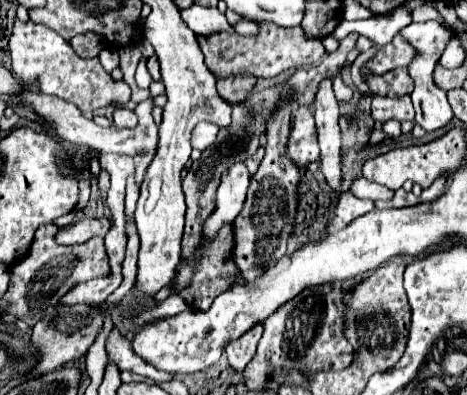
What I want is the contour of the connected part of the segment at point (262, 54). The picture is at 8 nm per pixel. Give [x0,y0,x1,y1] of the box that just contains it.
[198,24,324,78]

